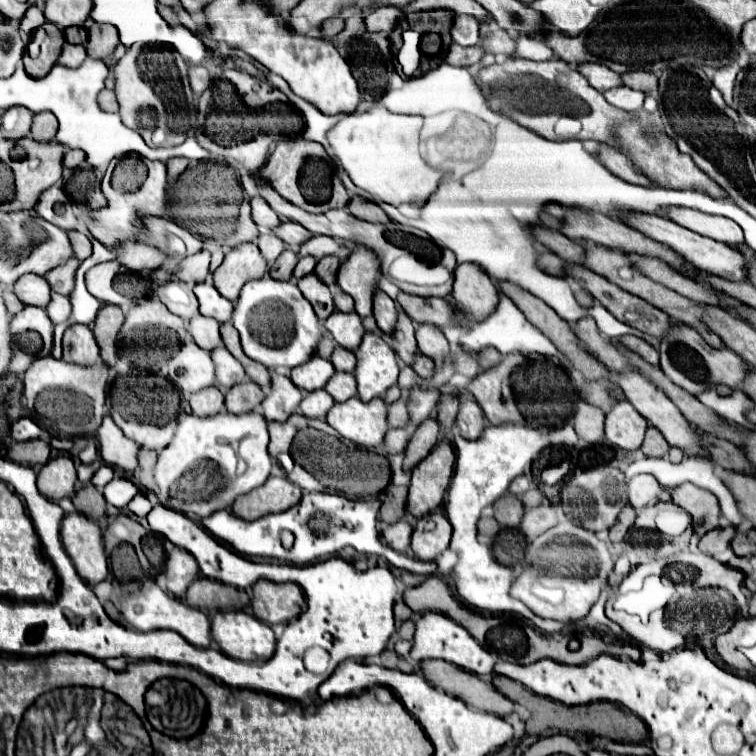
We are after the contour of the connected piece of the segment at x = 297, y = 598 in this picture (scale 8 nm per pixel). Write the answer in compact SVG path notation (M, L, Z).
M260 579L252 589L254 615L268 625L300 615L306 605L304 591L296 583L272 583L268 579Z

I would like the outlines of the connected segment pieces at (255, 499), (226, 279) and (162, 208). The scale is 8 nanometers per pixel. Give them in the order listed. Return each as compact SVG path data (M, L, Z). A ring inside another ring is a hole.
M270 477L264 485L252 489L246 495L240 495L232 505L232 511L246 521L254 521L268 513L286 511L298 505L300 497L302 489L292 485L286 477Z
M242 243L234 247L222 261L222 265L214 271L216 289L230 299L232 303L238 299L242 285L250 279L260 279L266 273L266 261L254 243Z
M148 159L148 177L144 181L144 185L136 191L136 193L116 193L116 189L112 189L112 185L108 185L108 181L112 179L112 169L106 171L104 179L102 179L102 191L108 199L108 207L100 209L96 213L90 213L88 217L96 223L90 233L104 243L106 247L114 247L114 243L120 241L128 241L128 239L136 239L136 229L138 229L138 217L148 217L148 215L166 215L166 165L162 161L150 161Z

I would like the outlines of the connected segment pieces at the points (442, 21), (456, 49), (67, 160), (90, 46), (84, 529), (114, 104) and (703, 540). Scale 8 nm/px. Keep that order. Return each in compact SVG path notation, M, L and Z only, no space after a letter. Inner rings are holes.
M434 9L434 11L418 11L406 15L404 23L406 29L414 29L418 33L438 33L442 37L444 49L452 43L450 29L452 29L454 13L448 9Z
M452 43L448 53L446 53L446 63L448 65L458 65L458 67L470 67L474 63L478 63L482 59L484 51L480 45L474 45L474 47L462 47L462 45L456 45Z
M70 149L64 155L64 165L68 169L78 169L84 161L86 161L86 157L84 157L84 151L80 151L80 149Z
M94 23L88 29L86 49L88 49L90 57L94 57L94 59L106 59L114 51L116 45L118 45L118 31L116 31L114 25Z
M68 513L62 519L60 531L62 531L60 533L62 545L66 553L72 557L78 575L90 585L104 581L110 569L102 545L100 527L92 519L84 517L82 513Z
M102 89L102 91L100 91L100 97L98 97L98 105L100 105L100 109L104 109L104 111L116 113L116 111L118 111L118 101L116 101L114 91Z
M728 525L728 527L716 527L712 531L708 531L704 537L700 537L700 551L708 553L708 555L718 555L722 553L724 549L730 547L732 539L736 535L736 527L734 525Z

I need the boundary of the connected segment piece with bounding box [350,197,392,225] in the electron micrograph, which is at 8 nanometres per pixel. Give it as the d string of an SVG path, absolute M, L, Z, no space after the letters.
M354 197L350 201L350 211L354 217L362 219L362 221L368 221L368 223L392 223L390 217L376 205L376 203L370 203L370 201L364 201L360 197Z

